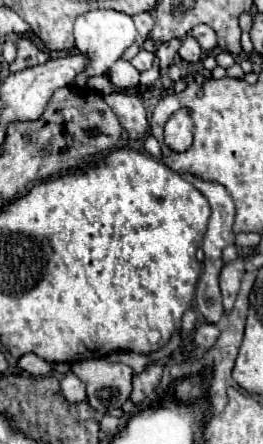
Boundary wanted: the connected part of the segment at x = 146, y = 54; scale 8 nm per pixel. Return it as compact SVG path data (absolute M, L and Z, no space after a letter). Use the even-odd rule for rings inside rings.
M141 48L141 52L131 60L131 64L133 64L139 72L143 72L143 70L151 70L153 60L155 60L155 54L149 52L149 50L145 50L145 48Z

